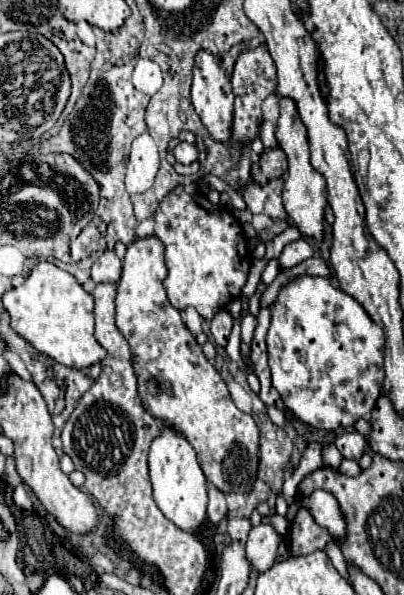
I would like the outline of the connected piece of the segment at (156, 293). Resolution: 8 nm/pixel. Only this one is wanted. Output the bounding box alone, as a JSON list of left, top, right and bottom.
[116,236,260,494]

